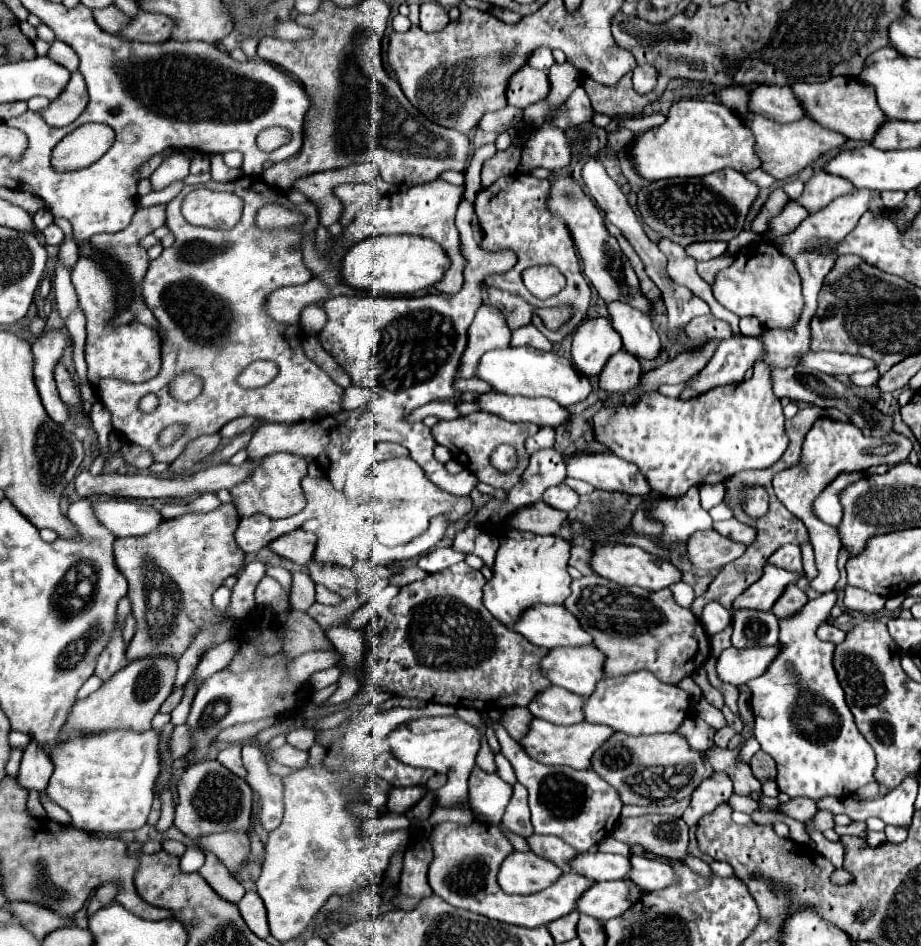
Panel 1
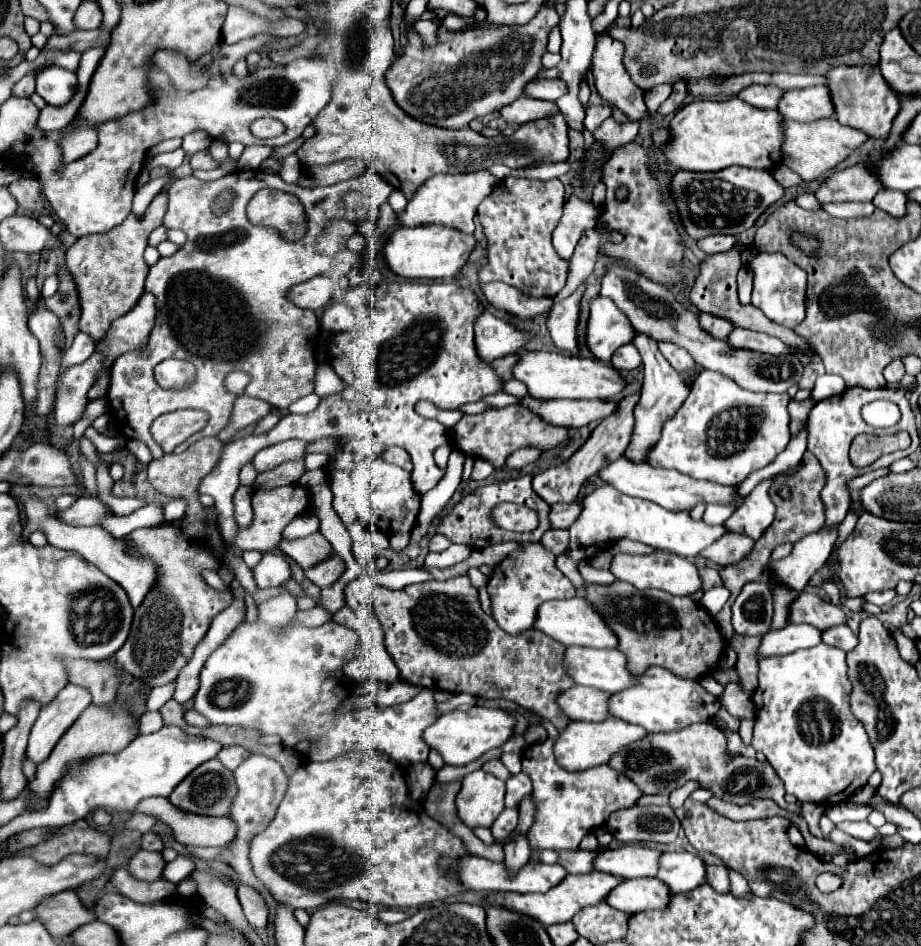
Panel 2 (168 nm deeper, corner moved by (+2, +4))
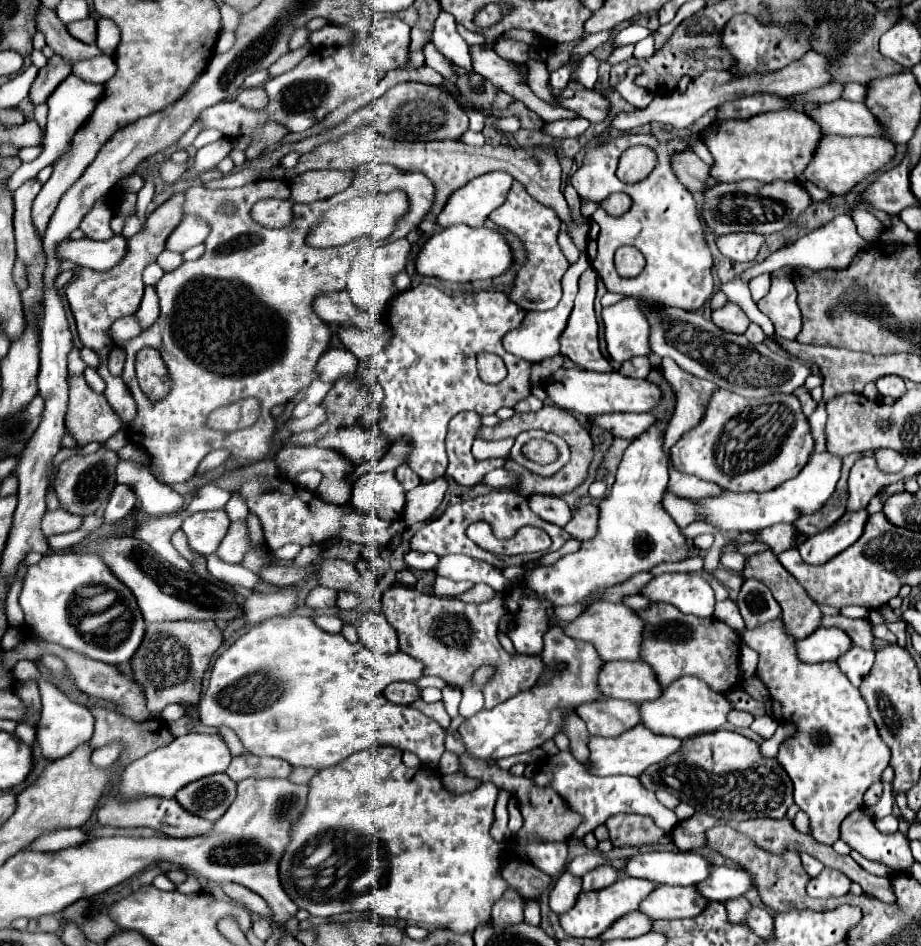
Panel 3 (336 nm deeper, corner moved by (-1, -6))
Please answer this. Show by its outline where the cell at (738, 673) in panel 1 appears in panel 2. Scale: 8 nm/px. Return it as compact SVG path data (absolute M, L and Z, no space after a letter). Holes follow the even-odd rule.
M789 623L783 629L769 631L761 647L757 649L757 657L771 657L771 655L787 655L797 649L809 649L821 643L821 631L813 625L795 625Z

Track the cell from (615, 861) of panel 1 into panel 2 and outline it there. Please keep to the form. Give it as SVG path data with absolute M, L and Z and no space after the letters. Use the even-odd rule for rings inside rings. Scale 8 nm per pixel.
M629 843L615 849L605 849L595 859L595 869L611 873L623 879L655 877L659 869L661 851L643 847L641 843Z

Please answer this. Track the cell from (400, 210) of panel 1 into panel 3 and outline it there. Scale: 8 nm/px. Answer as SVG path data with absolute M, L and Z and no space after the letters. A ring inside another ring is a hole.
M492 171L488 175L480 175L454 191L446 201L444 209L436 217L440 227L452 225L468 225L482 227L496 207L500 207L510 191L512 177L504 171Z

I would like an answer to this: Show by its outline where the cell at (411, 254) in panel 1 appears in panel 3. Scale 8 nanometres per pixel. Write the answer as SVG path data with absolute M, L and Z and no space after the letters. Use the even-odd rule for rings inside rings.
M464 225L440 229L434 233L418 251L414 259L414 269L418 275L444 279L452 283L466 283L474 279L492 279L504 273L512 263L512 253L506 239L494 229L472 229Z

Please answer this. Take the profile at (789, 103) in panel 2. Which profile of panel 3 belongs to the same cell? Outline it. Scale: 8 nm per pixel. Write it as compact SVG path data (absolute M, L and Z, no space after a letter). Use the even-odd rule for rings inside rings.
M836 99L832 103L820 103L804 113L818 123L824 135L842 135L842 137L882 135L880 125L876 123L874 115L864 107L864 103Z

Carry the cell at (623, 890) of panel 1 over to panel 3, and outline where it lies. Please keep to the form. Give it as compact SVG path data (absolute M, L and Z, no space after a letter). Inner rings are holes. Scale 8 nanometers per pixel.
M660 885L656 887L648 897L644 897L644 901L640 903L640 913L644 913L646 917L654 919L684 919L684 917L696 917L704 905L708 901L704 901L702 895L696 893L694 887L668 887L668 885Z

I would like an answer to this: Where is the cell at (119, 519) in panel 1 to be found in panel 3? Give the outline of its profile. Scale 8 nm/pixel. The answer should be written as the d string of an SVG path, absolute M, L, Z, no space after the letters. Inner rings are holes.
M64 509L58 511L46 511L44 519L42 519L42 531L46 537L52 535L60 535L60 533L70 533L82 527L84 517L82 515L72 515Z

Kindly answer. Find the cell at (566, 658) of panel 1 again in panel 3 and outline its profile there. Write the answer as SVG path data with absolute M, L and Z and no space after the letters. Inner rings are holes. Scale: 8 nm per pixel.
M608 661L598 673L600 693L616 693L614 699L642 703L660 697L660 683L644 661Z

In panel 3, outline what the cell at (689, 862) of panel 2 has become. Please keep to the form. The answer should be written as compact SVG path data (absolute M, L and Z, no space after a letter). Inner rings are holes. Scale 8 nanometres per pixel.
M712 865L708 879L698 883L696 891L708 901L728 901L742 897L750 887L754 887L754 883L746 871L728 865Z

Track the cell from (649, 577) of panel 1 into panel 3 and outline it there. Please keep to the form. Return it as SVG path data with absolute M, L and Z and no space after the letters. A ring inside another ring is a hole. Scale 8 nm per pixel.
M662 573L644 585L640 595L656 603L672 603L682 613L698 617L714 613L714 589L700 573Z

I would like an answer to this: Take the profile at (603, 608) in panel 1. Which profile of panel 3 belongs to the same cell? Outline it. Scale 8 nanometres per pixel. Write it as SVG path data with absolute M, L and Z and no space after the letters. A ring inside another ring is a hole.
M650 603L646 609L636 613L640 613L640 619L644 621L640 661L648 663L652 671L656 671L654 675L662 687L686 675L702 679L712 691L720 693L740 685L738 657L742 639L728 625L714 617L702 619L696 615L684 615L670 603Z

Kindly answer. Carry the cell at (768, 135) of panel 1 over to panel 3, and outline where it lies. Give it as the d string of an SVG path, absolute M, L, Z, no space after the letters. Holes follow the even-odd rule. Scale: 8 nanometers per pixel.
M826 135L820 139L812 161L808 163L804 177L812 181L816 187L832 193L844 195L856 183L860 183L868 173L880 169L894 157L894 143L886 141L884 137L840 137L840 135Z

